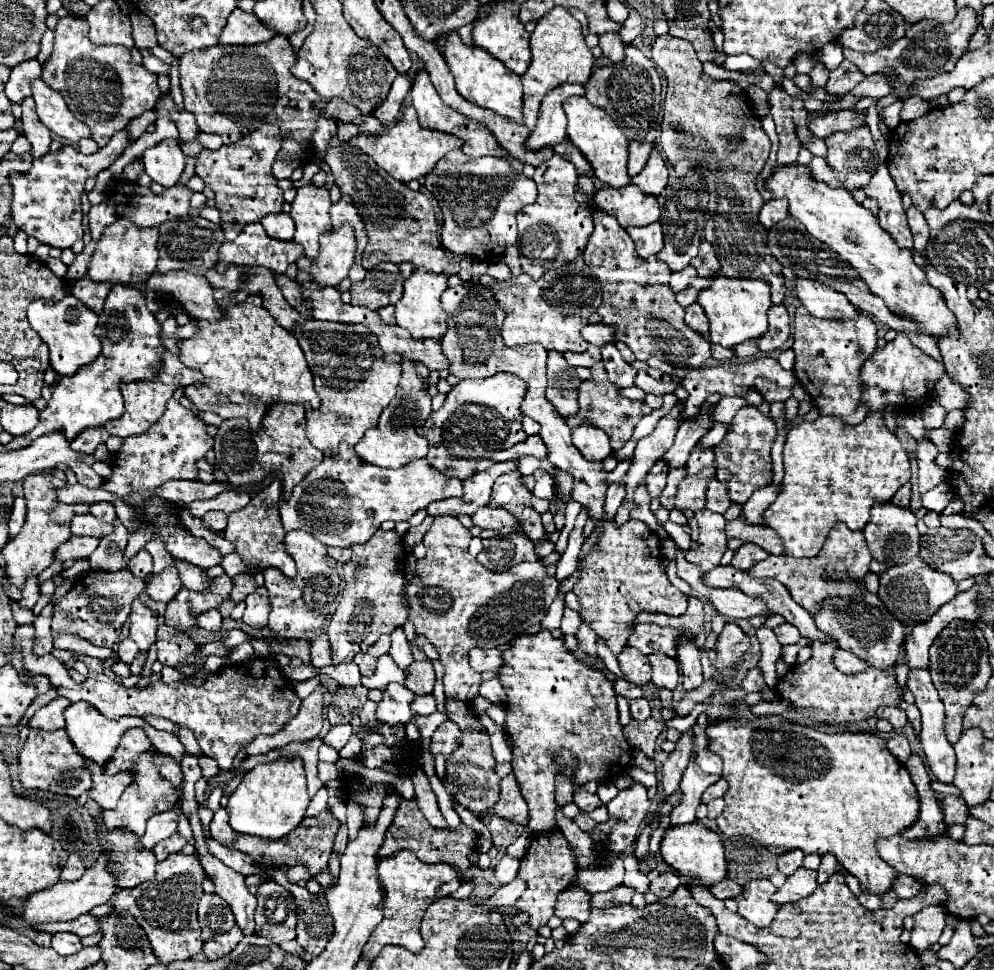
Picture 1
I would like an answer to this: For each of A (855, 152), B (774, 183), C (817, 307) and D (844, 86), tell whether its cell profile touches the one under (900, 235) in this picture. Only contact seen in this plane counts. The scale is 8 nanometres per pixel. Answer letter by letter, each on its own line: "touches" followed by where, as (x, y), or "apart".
A: touches (871, 176)
B: touches (891, 235)
C: apart
D: apart

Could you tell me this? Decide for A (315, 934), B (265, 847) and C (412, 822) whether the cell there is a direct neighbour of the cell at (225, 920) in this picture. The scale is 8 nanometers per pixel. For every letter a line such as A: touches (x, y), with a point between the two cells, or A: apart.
A: apart
B: apart
C: apart

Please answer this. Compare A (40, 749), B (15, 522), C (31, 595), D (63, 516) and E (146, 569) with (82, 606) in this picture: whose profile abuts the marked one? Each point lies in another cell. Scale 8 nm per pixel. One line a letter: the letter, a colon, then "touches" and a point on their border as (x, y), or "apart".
A: apart
B: apart
C: apart
D: apart
E: touches (134, 573)

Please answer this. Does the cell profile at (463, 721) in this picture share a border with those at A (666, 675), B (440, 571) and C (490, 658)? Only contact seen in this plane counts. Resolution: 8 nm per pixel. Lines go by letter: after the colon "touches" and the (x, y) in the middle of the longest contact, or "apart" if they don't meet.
A: apart
B: touches (461, 700)
C: apart

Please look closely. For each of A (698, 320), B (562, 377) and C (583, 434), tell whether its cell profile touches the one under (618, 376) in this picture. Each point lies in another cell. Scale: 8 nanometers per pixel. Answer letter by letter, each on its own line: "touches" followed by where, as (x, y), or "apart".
A: apart
B: apart
C: apart

